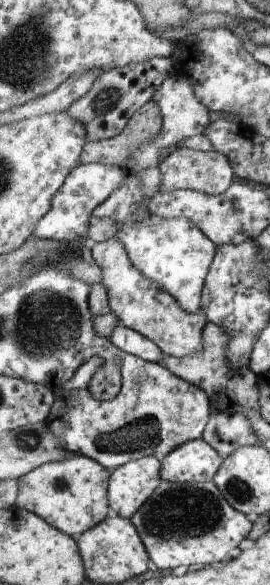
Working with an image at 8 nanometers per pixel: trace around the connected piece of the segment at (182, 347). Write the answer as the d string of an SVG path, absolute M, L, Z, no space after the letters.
M118 237L94 244L93 255L103 268L102 283L108 289L112 310L120 322L148 337L166 354L191 357L194 352L203 350L202 332L210 321L203 307L198 312L188 312L158 281L145 276L132 262L127 246Z

